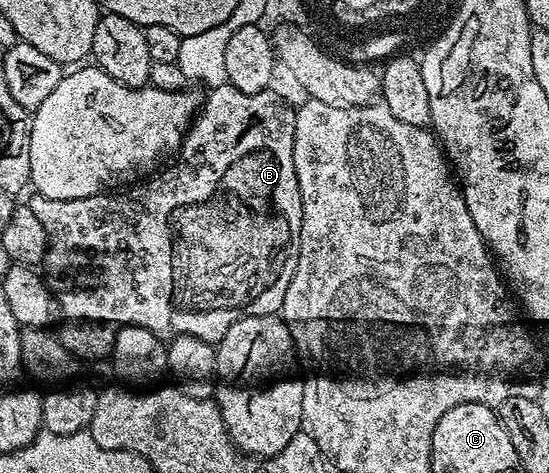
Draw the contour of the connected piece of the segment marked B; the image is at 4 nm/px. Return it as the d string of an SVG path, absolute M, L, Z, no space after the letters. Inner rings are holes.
M229 83L208 89L209 97L206 100L204 97L172 163L164 170L158 171L152 178L130 187L133 188L130 192L114 191L112 194L71 198L70 200L52 200L36 194L30 195L31 198L28 197L29 208L35 210L35 218L39 218L39 222L43 222L43 230L47 230L49 249L43 261L43 275L45 283L49 285L49 291L53 294L56 307L59 309L60 319L61 316L65 319L61 324L61 332L59 331L61 345L74 358L81 359L82 356L85 360L97 360L100 356L108 357L113 340L117 337L118 326L127 324L143 326L162 338L170 334L194 336L203 338L203 342L216 346L220 344L223 334L227 334L227 330L231 330L231 326L239 322L239 318L271 316L280 313L283 298L287 294L287 286L291 286L291 278L299 262L303 202L299 194L299 178L295 174L295 154L293 153L297 113L292 107L289 109L285 105L285 100L279 93L273 91L243 94L243 90L235 90L235 86Z

